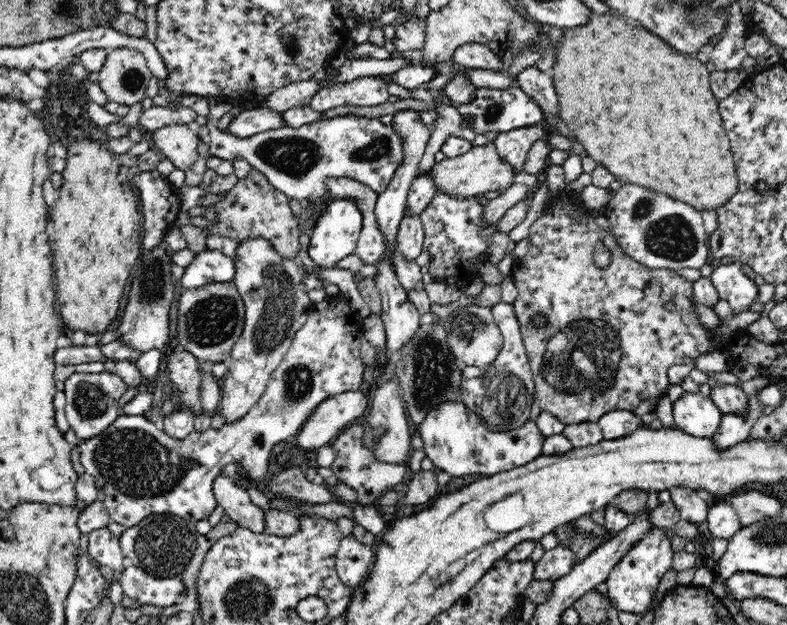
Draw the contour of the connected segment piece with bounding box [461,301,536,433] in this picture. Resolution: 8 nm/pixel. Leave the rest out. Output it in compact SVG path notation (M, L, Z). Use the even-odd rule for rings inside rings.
M500 301L491 307L491 311L493 319L501 330L504 348L500 350L496 360L491 362L484 375L475 379L464 378L461 386L461 401L468 410L476 413L490 430L508 433L529 420L536 387L533 384L528 357L525 354L521 324L513 304Z

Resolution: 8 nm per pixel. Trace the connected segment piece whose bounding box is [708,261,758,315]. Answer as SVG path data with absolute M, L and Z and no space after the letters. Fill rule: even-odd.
M739 261L719 264L712 268L708 276L718 293L718 298L729 302L733 315L744 312L750 304L754 304L758 296L758 286L742 273L740 267Z

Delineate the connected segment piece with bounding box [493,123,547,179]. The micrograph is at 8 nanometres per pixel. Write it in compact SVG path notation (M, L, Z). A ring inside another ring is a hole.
M537 123L533 126L498 133L493 144L498 150L498 155L515 168L518 179L524 173L524 162L531 147L538 140L546 137L541 123Z

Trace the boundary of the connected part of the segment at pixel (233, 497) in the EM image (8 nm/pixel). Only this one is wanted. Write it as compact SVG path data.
M220 473L214 478L213 493L218 506L222 506L237 526L264 533L262 516L264 510L254 505L248 497L248 491L234 483L228 476Z

